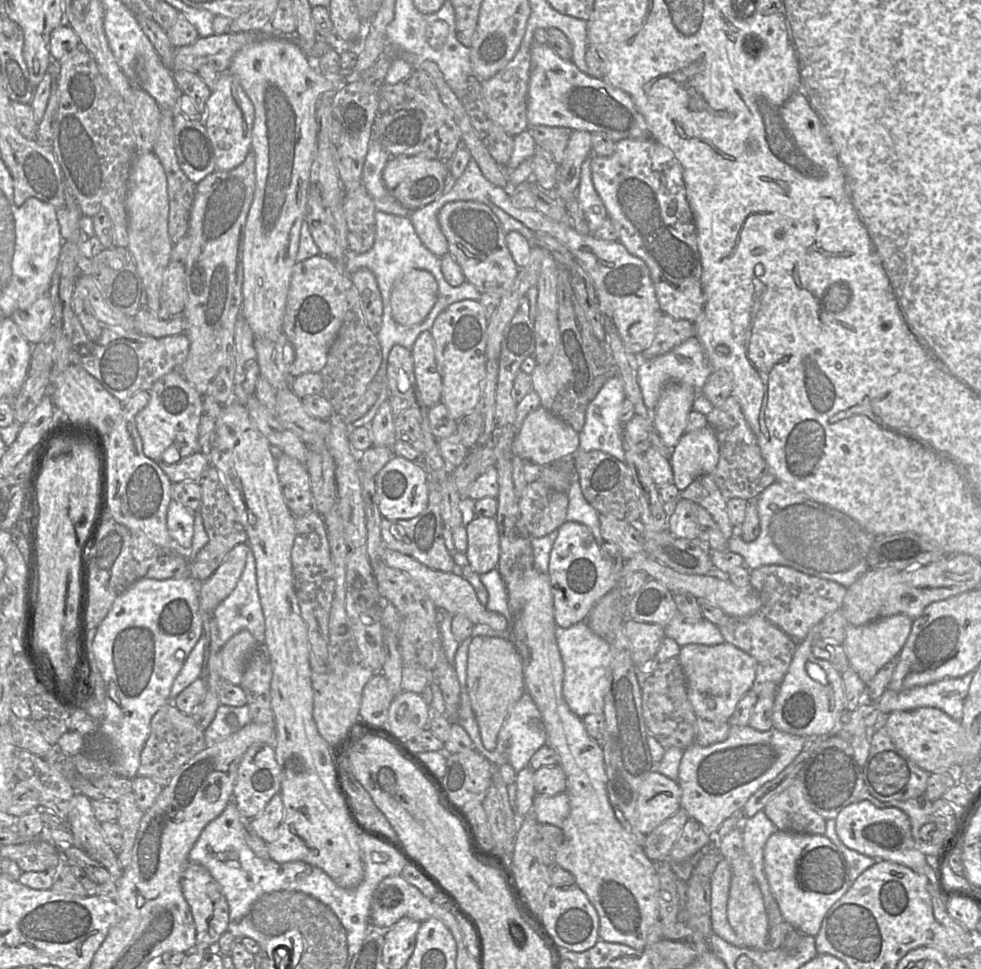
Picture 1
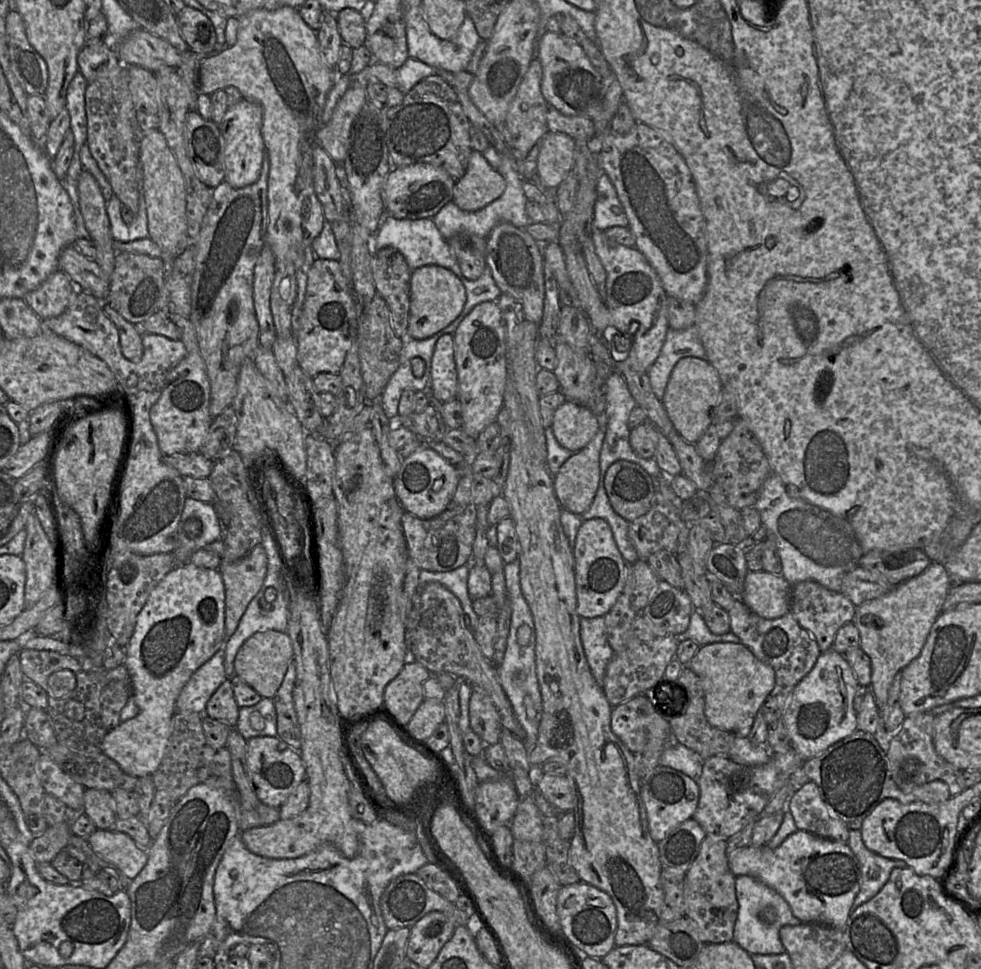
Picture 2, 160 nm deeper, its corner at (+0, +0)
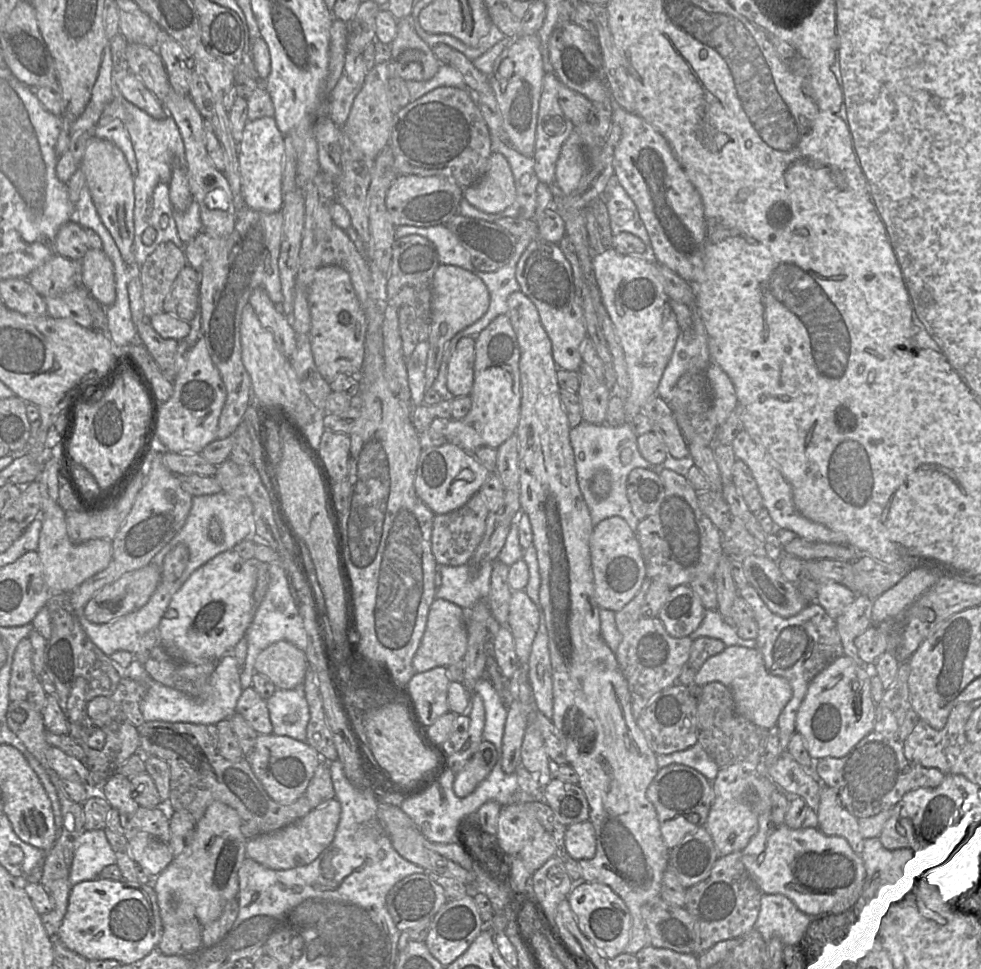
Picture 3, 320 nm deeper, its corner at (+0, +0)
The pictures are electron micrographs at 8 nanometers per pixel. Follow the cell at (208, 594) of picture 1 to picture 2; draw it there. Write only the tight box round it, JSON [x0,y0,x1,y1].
[219,546,267,650]

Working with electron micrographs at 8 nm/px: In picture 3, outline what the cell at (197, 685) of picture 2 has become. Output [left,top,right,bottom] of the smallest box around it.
[122,654,243,725]

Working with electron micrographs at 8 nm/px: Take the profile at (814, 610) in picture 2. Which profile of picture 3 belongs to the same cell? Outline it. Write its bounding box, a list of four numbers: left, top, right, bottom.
[835,595,873,667]

